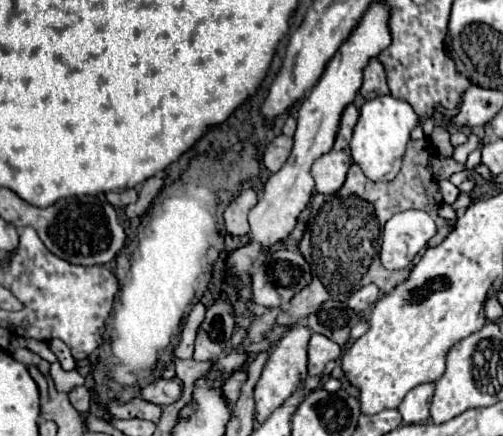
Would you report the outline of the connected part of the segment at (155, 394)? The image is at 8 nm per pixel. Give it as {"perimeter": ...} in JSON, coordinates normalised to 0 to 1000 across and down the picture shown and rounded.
{"perimeter":[[[354,865],[346,869],[314,869],[290,888],[282,888],[282,911],[298,924],[310,924],[318,933],[330,933],[346,920],[354,920],[362,906],[362,878]]]}

